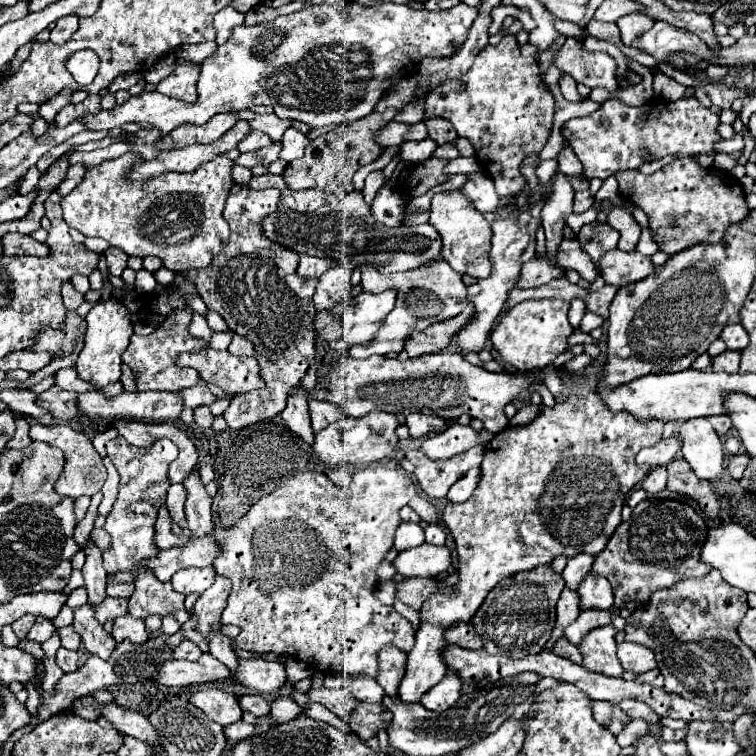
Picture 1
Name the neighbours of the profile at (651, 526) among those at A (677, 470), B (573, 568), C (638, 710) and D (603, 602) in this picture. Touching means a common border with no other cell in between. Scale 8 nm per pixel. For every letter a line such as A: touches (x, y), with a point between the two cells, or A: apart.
A: touches (702, 510)
B: touches (592, 564)
C: apart
D: touches (609, 584)

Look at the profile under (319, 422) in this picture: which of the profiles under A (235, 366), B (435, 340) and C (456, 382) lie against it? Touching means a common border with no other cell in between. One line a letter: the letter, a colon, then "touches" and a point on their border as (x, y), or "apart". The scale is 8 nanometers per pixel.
A: apart
B: apart
C: touches (336, 404)

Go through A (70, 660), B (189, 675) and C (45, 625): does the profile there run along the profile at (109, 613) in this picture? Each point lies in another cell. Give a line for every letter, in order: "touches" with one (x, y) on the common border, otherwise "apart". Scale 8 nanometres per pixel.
A: apart
B: apart
C: apart

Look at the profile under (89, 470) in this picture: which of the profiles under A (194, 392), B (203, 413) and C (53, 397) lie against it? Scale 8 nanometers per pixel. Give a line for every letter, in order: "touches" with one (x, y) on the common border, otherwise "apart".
A: apart
B: apart
C: touches (66, 421)

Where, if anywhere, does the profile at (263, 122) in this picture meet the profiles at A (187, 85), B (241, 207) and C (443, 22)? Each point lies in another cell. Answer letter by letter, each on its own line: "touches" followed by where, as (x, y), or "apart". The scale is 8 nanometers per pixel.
A: apart
B: apart
C: touches (281, 118)

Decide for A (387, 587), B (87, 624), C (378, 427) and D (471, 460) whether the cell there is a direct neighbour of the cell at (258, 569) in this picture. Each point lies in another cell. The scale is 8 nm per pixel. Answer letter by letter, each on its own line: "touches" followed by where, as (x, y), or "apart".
A: touches (378, 598)
B: apart
C: touches (368, 464)
D: touches (416, 483)

